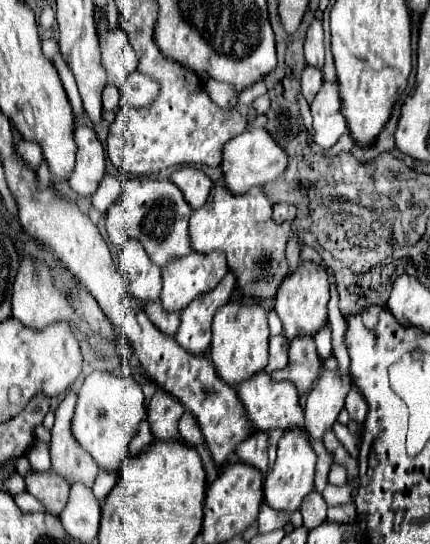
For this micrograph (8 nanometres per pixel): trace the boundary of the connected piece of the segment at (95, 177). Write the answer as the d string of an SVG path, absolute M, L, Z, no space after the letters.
M86 125L76 127L74 137L78 153L76 153L76 167L68 183L78 195L90 197L94 195L94 191L98 189L105 176L104 148L92 127Z

